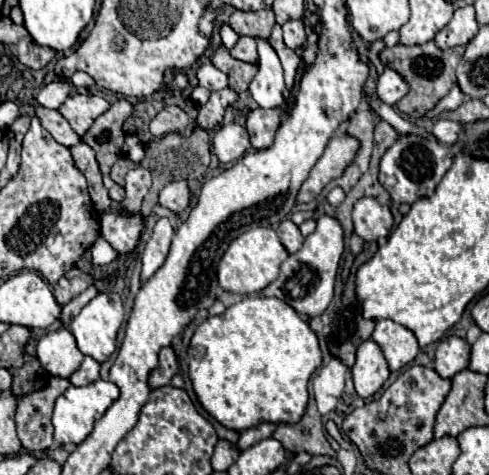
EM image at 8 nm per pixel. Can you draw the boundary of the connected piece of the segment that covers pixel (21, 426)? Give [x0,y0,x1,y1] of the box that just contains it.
[16,378,70,452]

